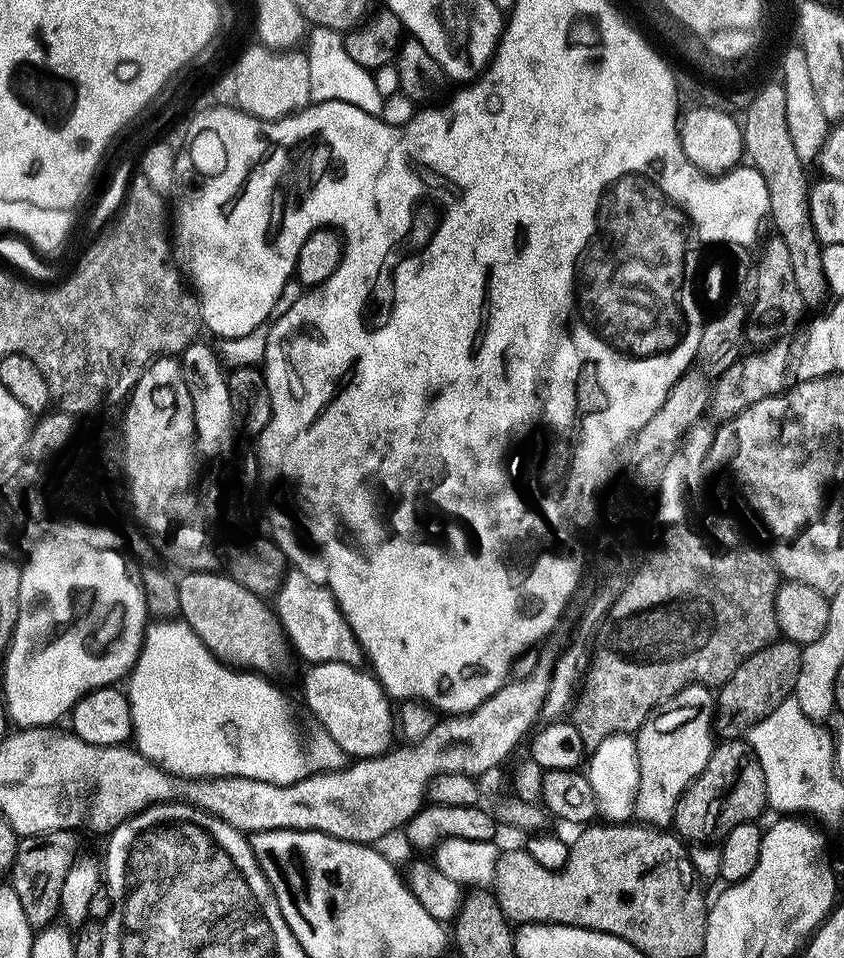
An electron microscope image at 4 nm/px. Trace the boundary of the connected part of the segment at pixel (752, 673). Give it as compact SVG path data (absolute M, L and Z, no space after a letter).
M781 639L754 654L754 658L742 662L742 666L738 666L738 674L734 674L734 678L730 678L730 682L719 689L718 707L714 717L715 735L724 736L720 738L725 741L740 740L742 734L770 718L783 703L793 699L798 686L803 652L801 645Z

